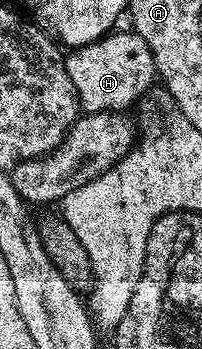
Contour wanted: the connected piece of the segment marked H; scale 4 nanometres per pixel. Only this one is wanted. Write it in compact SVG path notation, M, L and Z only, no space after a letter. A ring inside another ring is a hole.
M131 29L120 30L113 30L104 38L94 41L90 45L73 47L67 52L64 64L74 81L74 89L81 108L87 114L93 115L99 111L127 112L129 110L127 107L134 106L151 89L152 82L154 84L157 82L154 53L150 53L150 45L146 45L146 41L142 41L142 37Z

